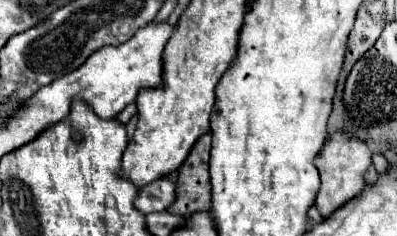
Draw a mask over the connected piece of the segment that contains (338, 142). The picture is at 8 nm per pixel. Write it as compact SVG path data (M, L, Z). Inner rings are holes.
M334 132L334 134L330 134L330 138L326 140L326 146L314 158L314 166L320 172L320 190L316 194L314 206L318 208L318 212L324 218L330 216L338 206L346 204L348 200L352 200L354 196L358 196L362 192L362 188L366 186L364 172L372 164L370 156L372 156L370 148L360 138L356 138L352 132Z

